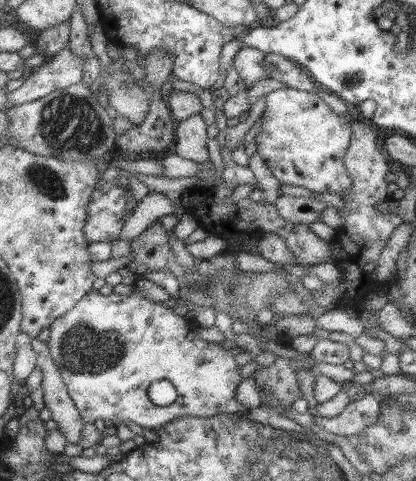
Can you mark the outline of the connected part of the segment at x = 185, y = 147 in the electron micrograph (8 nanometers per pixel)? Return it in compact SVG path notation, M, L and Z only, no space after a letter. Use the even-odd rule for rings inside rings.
M199 113L176 122L174 135L177 140L171 149L177 156L201 164L208 160L206 125Z

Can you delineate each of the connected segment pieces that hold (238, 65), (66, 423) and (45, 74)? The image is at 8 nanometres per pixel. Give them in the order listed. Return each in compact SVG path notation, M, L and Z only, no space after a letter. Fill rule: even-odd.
M253 47L239 49L232 60L232 67L243 80L245 89L251 88L253 84L267 80L267 73L263 67L263 52Z
M32 338L32 346L38 355L37 369L42 371L44 376L41 387L44 390L46 408L68 443L81 444L85 421L68 392L68 386L52 358L49 346L39 338Z
M67 47L58 52L55 60L27 74L23 84L10 92L9 103L17 106L45 98L55 90L63 90L83 81L83 76L83 57Z

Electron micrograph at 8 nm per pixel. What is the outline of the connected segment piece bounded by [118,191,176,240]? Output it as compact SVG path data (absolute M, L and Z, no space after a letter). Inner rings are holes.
M149 191L137 205L131 214L125 218L123 232L119 234L121 240L140 235L155 219L162 215L175 213L176 209L171 205L166 195L160 192Z

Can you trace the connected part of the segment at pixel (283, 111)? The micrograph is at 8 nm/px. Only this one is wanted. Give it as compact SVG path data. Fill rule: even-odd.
M282 86L268 92L265 95L265 106L262 114L257 118L261 121L261 132L253 140L257 155L271 171L271 175L279 181L279 184L301 186L313 192L335 192L338 195L347 194L352 188L352 180L345 174L345 151L352 142L351 117L347 112L333 114L329 106L316 93L303 92L301 90Z

